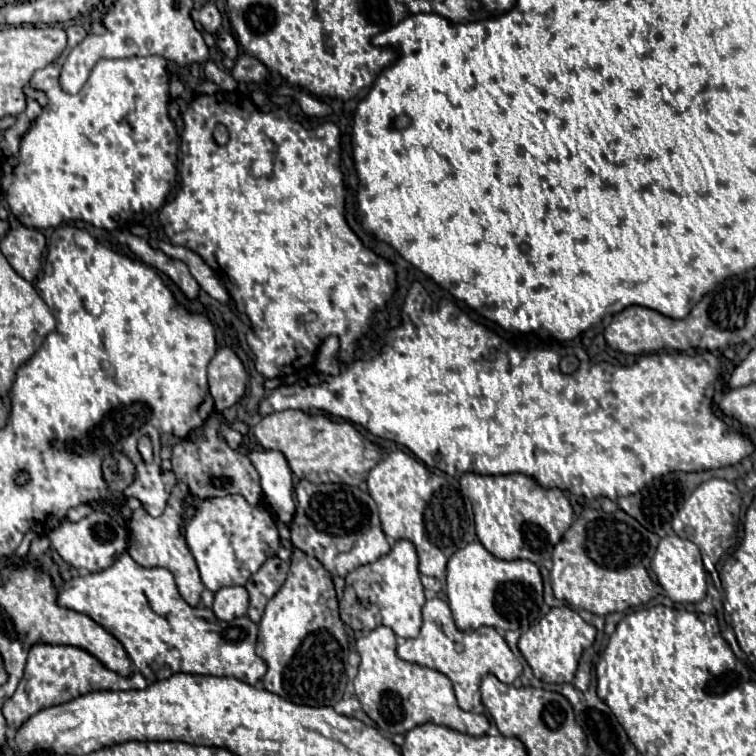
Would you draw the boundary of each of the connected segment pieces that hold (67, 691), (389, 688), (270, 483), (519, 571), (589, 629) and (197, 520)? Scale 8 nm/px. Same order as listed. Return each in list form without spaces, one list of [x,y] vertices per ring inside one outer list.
[[[37,643],[29,649],[27,665],[23,671],[23,677],[17,685],[17,691],[13,697],[9,697],[3,705],[3,715],[7,719],[9,729],[17,729],[23,721],[27,721],[31,715],[45,707],[61,705],[77,695],[85,695],[99,689],[111,689],[111,691],[125,691],[125,689],[143,689],[147,687],[141,673],[131,673],[131,677],[123,677],[115,671],[109,671],[97,657],[87,653],[85,649],[73,647],[73,645],[49,645],[49,643]]]
[[[377,627],[369,635],[357,639],[357,651],[361,655],[359,673],[353,681],[355,695],[363,705],[363,711],[377,723],[381,731],[391,735],[407,733],[409,729],[423,723],[437,723],[451,727],[467,735],[485,735],[487,717],[471,711],[463,711],[457,705],[451,679],[435,669],[421,667],[399,659],[395,647],[395,633],[389,627]]]
[[[247,449],[249,459],[259,473],[265,503],[281,523],[291,523],[295,514],[293,499],[293,471],[281,451]]]
[[[473,541],[449,557],[447,599],[455,625],[461,631],[473,631],[483,625],[505,631],[527,631],[543,605],[543,581],[535,563],[497,559],[479,541]]]
[[[567,605],[553,607],[537,625],[533,625],[519,639],[519,651],[533,669],[533,675],[543,683],[571,683],[577,671],[581,653],[595,641],[595,627],[581,619],[581,615]]]
[[[243,495],[205,499],[185,527],[185,539],[197,561],[203,585],[211,591],[229,585],[245,585],[279,549],[279,531],[273,515],[265,507],[249,505]]]

